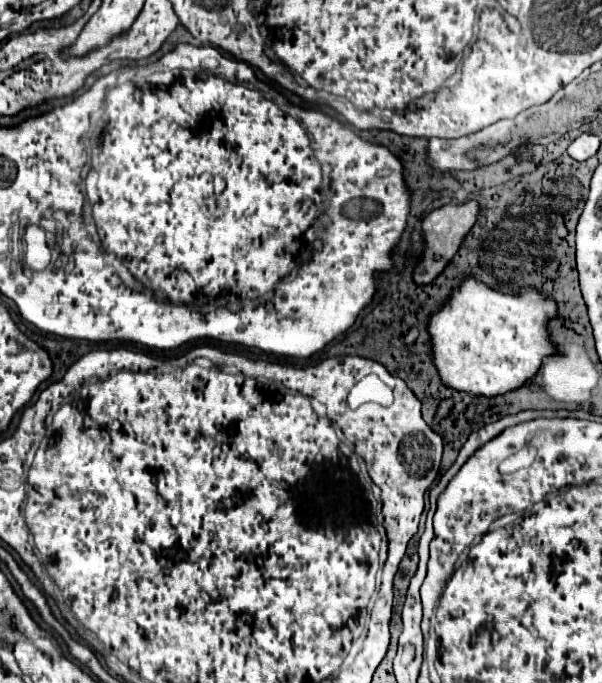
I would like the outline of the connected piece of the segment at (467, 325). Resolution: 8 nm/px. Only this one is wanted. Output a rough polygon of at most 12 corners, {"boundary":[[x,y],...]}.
{"boundary":[[472,274],[428,318],[446,388],[496,398],[556,354],[536,288]]}

